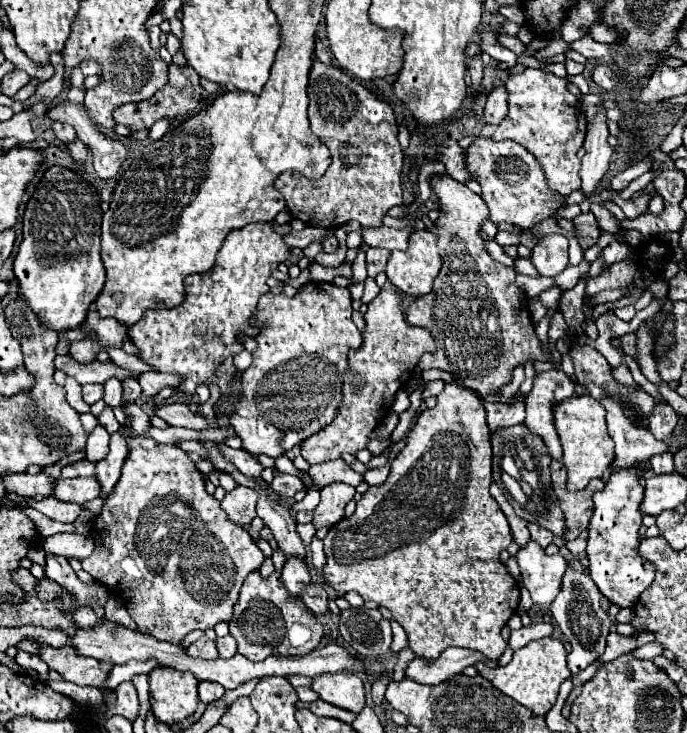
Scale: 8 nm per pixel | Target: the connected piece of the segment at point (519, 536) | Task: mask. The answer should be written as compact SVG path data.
M495 481L491 483L491 495L493 495L493 499L499 503L501 511L505 513L505 517L507 517L507 521L509 521L509 527L511 527L511 533L513 533L513 539L523 547L523 545L529 541L529 529L527 529L527 523L513 511L513 507L509 505L507 497L503 495L503 491L497 487Z

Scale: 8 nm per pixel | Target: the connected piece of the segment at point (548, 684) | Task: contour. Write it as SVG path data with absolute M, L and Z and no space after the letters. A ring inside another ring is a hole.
M543 637L521 647L519 651L513 653L513 659L505 667L491 669L485 663L477 663L475 669L479 671L481 677L491 681L491 685L497 687L501 693L509 695L511 699L515 699L517 703L521 703L523 707L531 709L537 715L545 715L555 705L559 695L559 685L571 675L567 667L565 647L559 639L553 637Z

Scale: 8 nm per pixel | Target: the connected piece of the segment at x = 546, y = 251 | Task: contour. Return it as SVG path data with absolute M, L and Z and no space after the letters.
M553 233L543 239L531 249L529 261L535 265L539 275L555 277L569 265L569 253L567 253L567 237Z

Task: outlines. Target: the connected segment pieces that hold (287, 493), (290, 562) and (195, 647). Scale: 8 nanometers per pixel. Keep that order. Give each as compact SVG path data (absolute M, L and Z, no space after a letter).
M279 471L279 473L275 475L275 479L273 479L271 485L273 485L273 489L275 489L281 497L293 497L297 491L305 489L305 485L303 485L303 481L301 481L299 477L289 475L289 473L283 473L283 471Z
M289 557L285 561L285 567L281 571L281 577L283 577L283 585L285 589L297 599L301 601L301 593L309 587L311 579L309 579L309 569L305 565L305 561L301 559L295 559L295 557Z
M201 637L187 647L187 653L191 657L199 657L199 659L215 659L217 657L217 647L215 647L215 641L209 641L207 637Z

